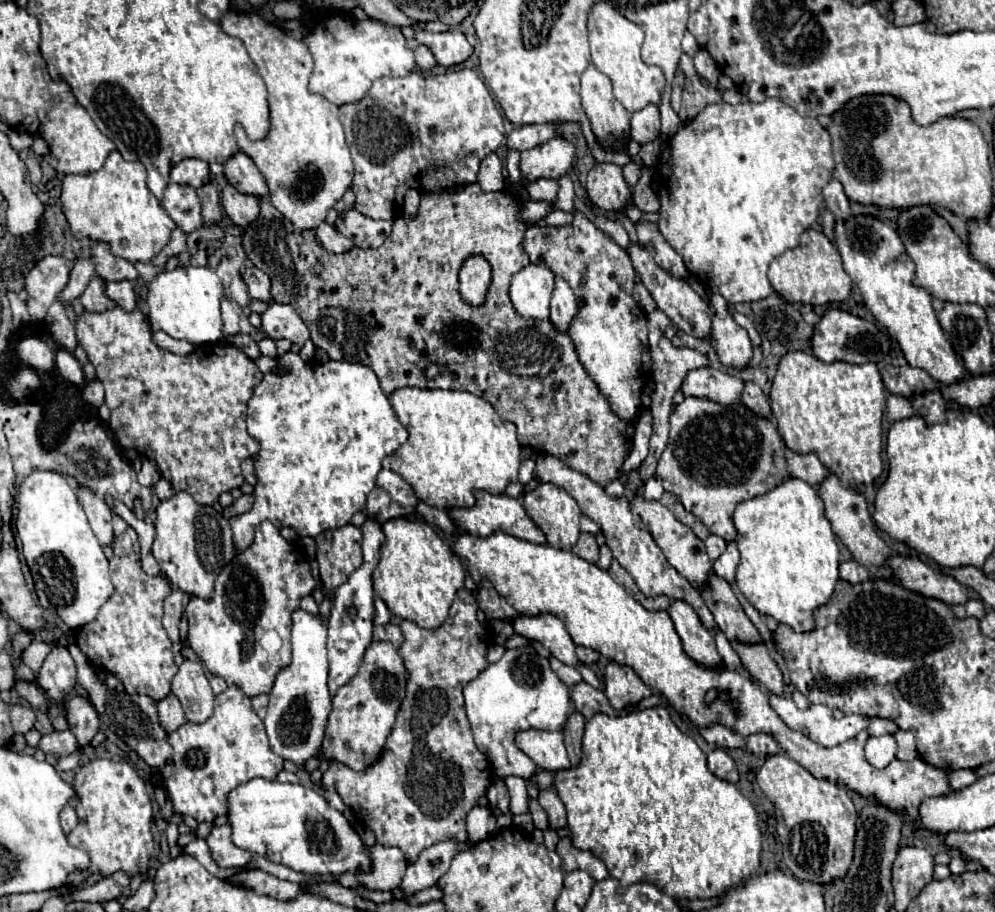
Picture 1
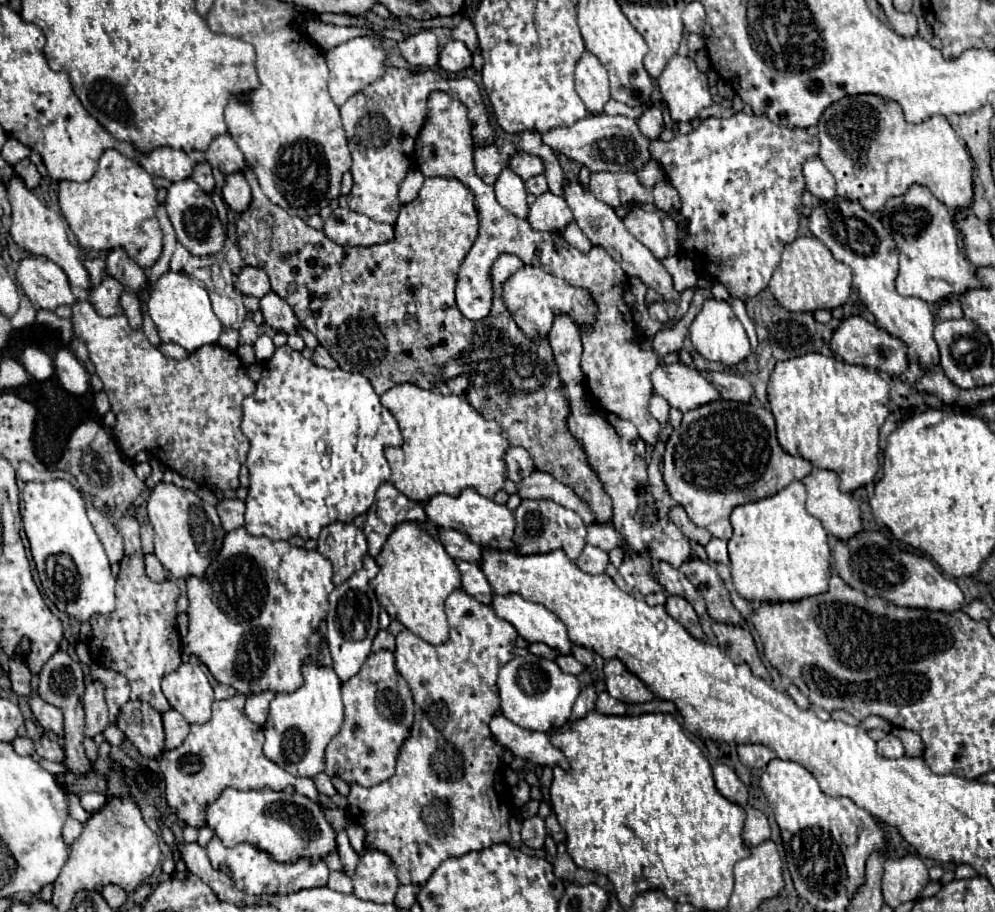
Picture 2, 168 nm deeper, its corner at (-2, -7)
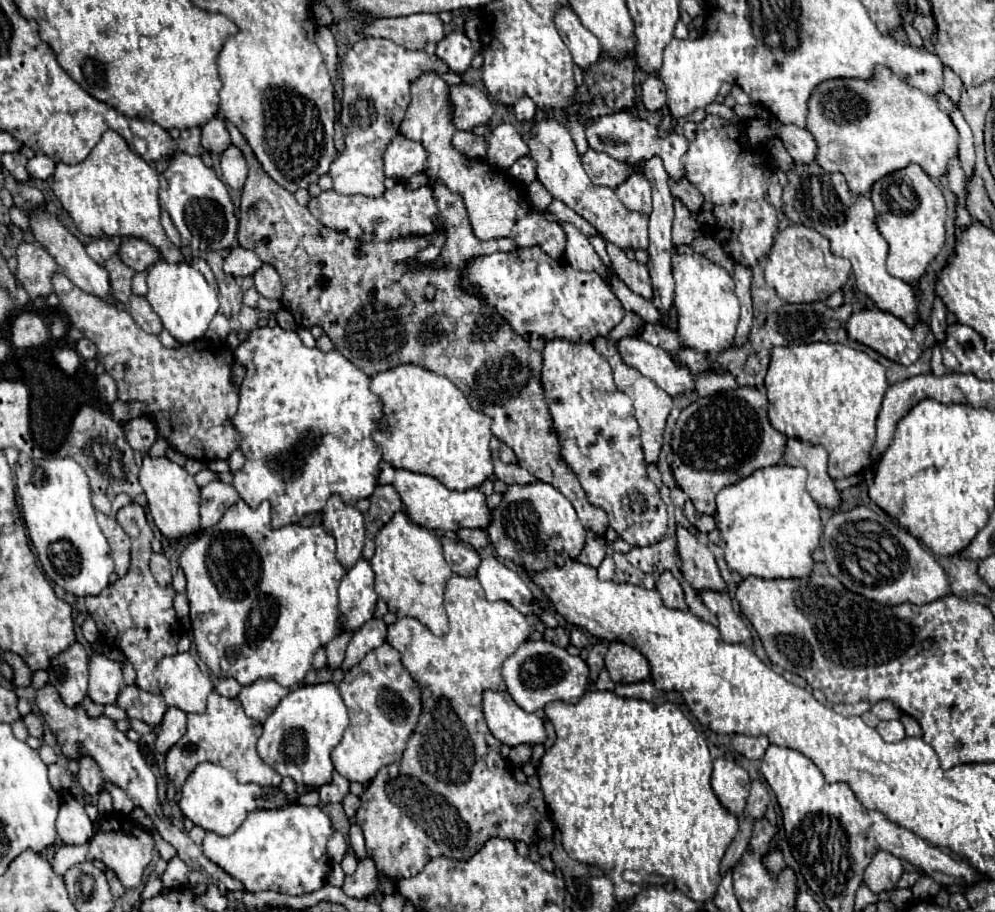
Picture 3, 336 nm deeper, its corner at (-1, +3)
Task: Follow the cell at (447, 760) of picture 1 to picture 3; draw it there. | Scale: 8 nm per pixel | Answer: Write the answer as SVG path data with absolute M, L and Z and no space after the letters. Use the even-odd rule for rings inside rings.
M453 573L453 577L447 581L447 587L445 587L445 609L447 609L447 615L449 615L449 633L445 633L445 635L441 635L441 637L433 635L423 623L419 623L419 621L413 619L413 617L401 617L397 623L389 625L389 633L387 633L387 643L393 645L397 651L401 651L401 655L403 655L403 667L411 673L411 677L413 677L413 679L419 683L419 687L421 687L423 715L419 717L419 723L417 723L417 727L415 727L415 733L411 735L411 739L409 739L409 743L407 743L407 749L405 749L405 753L403 753L403 759L397 761L397 763L393 763L393 765L383 767L383 769L375 775L375 779L367 785L367 791L361 795L361 807L359 807L357 815L355 815L355 819L357 819L357 825L363 829L365 843L367 843L367 855L375 861L377 869L383 871L383 873L385 873L387 877L391 877L391 879L403 879L403 877L413 877L413 875L417 875L417 873L429 863L429 859L433 859L433 857L449 857L449 859L467 861L467 859L471 859L471 857L483 847L483 843L485 843L487 839L491 839L491 837L509 839L509 841L513 841L513 843L515 843L515 841L523 841L523 843L527 843L527 845L531 847L531 845L537 845L539 841L543 841L543 839L547 839L547 837L551 839L551 837L553 837L553 831L555 831L553 819L549 817L549 821L547 821L547 805L545 805L545 799L543 799L543 791L541 791L541 789L535 789L535 787L531 787L531 785L527 785L527 783L517 783L517 781L513 779L513 775L511 775L511 765L509 765L509 763L501 757L501 753L499 753L501 741L495 739L495 737L491 735L491 731L487 729L487 723L483 721L483 709L481 709L481 695L483 695L483 689L499 689L499 691L505 689L505 681L503 681L503 677L501 677L501 665L503 665L503 661L505 661L509 655L515 653L515 649L517 649L521 643L525 643L525 641L531 637L531 633L535 631L535 623L537 623L539 617L537 617L535 613L525 615L525 613L517 611L509 601L493 601L493 603L489 603L489 601L485 599L485 593L483 593L483 589L481 589L481 585L479 585L479 581L477 581L477 577L463 577L463 575L457 575L457 573ZM423 735L425 735L425 741L427 741L427 739L431 741L431 737L433 737L433 753L431 753L431 751L425 751L425 769L423 769L421 759L419 759L419 751L421 751L421 747L423 747Z

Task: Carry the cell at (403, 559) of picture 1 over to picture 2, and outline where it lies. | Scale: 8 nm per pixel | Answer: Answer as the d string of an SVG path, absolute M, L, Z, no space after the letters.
M400 523L386 539L376 563L380 565L380 573L372 581L372 587L388 615L432 645L448 641L444 601L452 591L460 589L462 579L456 561L446 553L444 545L432 539L418 523Z

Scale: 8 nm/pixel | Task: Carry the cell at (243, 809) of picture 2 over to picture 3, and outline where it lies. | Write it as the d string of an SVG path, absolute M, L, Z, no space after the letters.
M199 763L189 777L185 779L179 793L179 809L181 813L199 825L205 831L213 831L217 835L231 835L245 821L247 813L253 809L275 809L285 805L287 797L277 787L259 787L259 785L243 785L235 779L235 775L217 765L217 763Z

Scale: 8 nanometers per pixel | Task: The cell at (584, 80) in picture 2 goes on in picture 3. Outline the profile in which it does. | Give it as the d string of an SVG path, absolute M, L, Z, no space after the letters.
M571 7L557 9L555 25L557 25L557 31L559 31L563 43L569 47L573 61L579 67L585 69L599 59L599 55L601 55L599 39L581 25L579 17L575 15L575 11Z

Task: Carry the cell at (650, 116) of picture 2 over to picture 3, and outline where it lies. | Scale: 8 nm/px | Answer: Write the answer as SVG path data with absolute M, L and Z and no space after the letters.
M649 75L643 83L641 101L647 111L659 111L665 105L665 85L659 75Z

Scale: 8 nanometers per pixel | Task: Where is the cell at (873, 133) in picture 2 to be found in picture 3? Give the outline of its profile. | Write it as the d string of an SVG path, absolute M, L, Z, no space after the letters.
M877 65L873 77L871 77L871 79L865 79L865 81L863 81L863 79L827 79L827 81L819 83L819 85L813 89L813 93L811 93L807 105L809 105L809 113L807 113L807 125L805 125L805 127L807 127L807 131L813 135L813 139L817 141L817 163L819 163L825 171L829 171L829 173L835 173L835 171L843 173L845 179L847 179L847 183L849 183L849 189L851 189L853 193L869 195L871 185L873 185L879 177L885 177L887 173L893 173L895 169L903 169L903 165L909 165L909 163L921 165L923 171L925 171L931 179L937 179L937 177L941 177L941 175L947 173L947 163L949 163L949 159L951 159L953 155L957 155L959 133L957 133L953 121L949 119L949 115L939 109L937 101L935 101L931 95L927 95L927 93L923 93L923 91L919 91L919 89L915 89L915 87L909 87L905 81L901 81L899 77L895 77L895 73L891 73L891 71L889 71L887 67L883 67L883 65Z

